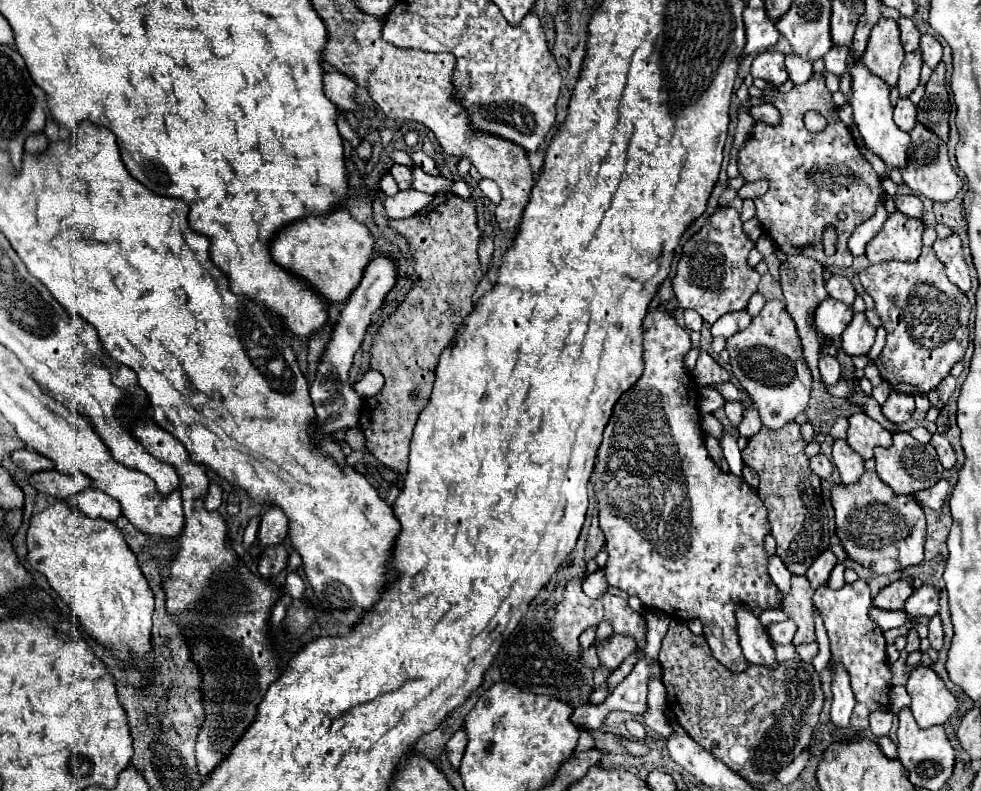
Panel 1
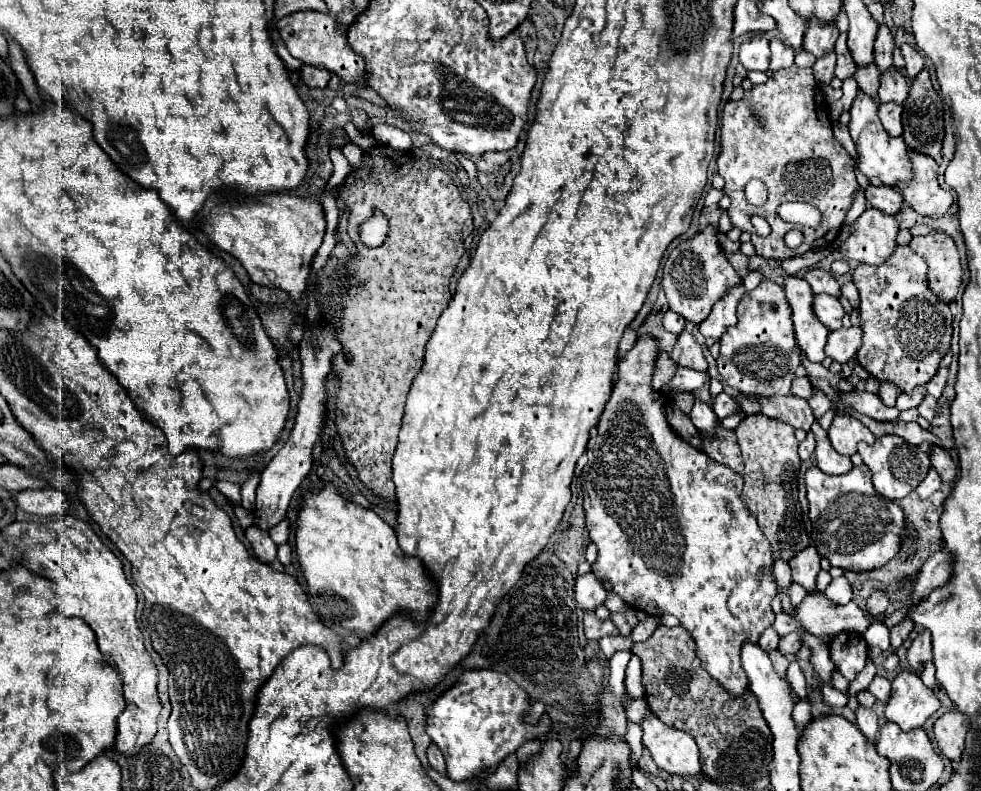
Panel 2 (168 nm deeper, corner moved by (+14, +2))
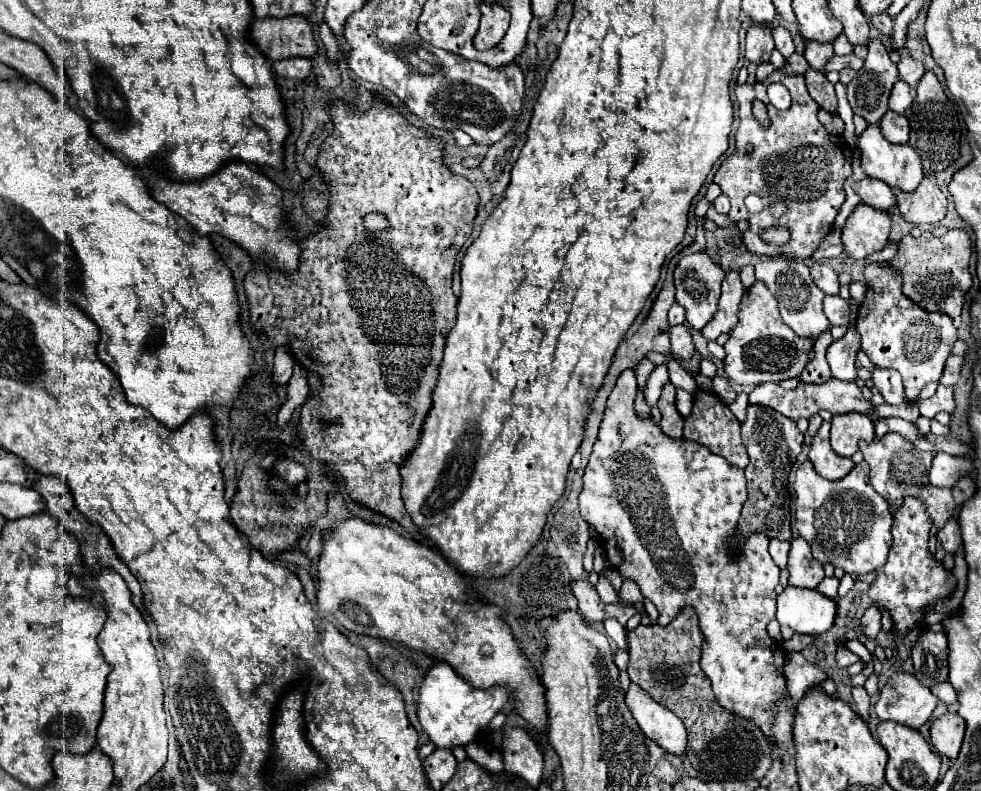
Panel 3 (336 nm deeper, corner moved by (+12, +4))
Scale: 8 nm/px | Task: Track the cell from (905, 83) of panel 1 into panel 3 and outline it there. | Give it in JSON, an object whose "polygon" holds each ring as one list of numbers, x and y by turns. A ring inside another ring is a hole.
{"polygon":[[898,81,890,95,890,111,898,113,898,115,908,115,914,97,916,97,916,89,908,87,908,83,904,83,904,81]]}

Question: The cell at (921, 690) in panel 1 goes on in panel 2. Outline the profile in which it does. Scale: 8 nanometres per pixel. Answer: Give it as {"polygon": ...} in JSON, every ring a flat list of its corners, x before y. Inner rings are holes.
{"polygon":[[900,671,896,675,896,679,892,681,892,695,890,695,890,701,886,703,886,709,884,709,884,717,896,725,900,725,902,731,912,731,916,727,922,727,926,723,926,719,940,707,940,701,938,697,934,695,932,689,928,689,922,679,912,673,912,671]]}

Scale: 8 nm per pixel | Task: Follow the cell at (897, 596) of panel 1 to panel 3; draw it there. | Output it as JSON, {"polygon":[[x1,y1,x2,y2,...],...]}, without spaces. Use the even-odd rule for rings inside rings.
{"polygon":[[876,605,868,607,860,619,862,623,862,633,868,637,868,639,876,639,878,631,880,631,880,609]]}

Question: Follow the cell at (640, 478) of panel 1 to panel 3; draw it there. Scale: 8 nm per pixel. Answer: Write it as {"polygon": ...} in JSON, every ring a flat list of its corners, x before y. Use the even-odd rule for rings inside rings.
{"polygon":[[628,369,618,377,616,387,608,397,598,441,594,443,594,451,584,473,580,513,604,539,608,559,618,573,634,579,642,595,656,605,660,615,658,625,664,627,674,621,678,611,686,605,696,609,700,631,704,633,700,667,712,683,718,705,734,715,754,721,774,745,774,703,788,695,784,679,786,653,782,653,782,649,778,649,766,633,766,625,776,615,774,587,778,585,780,569,768,553,768,537,764,533,752,533,742,545,738,559,732,559,726,545,736,533,742,503,746,501,744,471,694,441,672,441,656,423,652,423,652,419,638,419,634,413,634,397,636,375]]}

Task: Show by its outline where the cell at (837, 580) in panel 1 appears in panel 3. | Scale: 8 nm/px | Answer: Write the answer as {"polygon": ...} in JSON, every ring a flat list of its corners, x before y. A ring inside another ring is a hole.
{"polygon":[[824,577,822,583,818,585,818,591,828,599,836,599,838,597,838,579,836,577]]}

